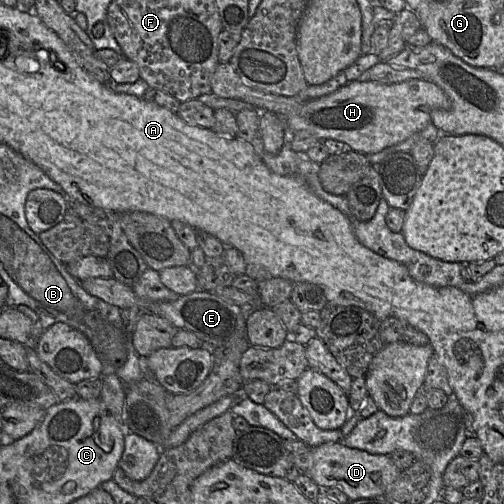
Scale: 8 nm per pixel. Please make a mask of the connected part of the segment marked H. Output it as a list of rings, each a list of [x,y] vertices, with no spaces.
[[[412,79],[395,84],[355,80],[329,95],[304,103],[298,113],[284,119],[291,132],[306,130],[321,141],[338,140],[367,155],[405,141],[432,122],[434,109],[450,107],[448,96],[429,80]]]

